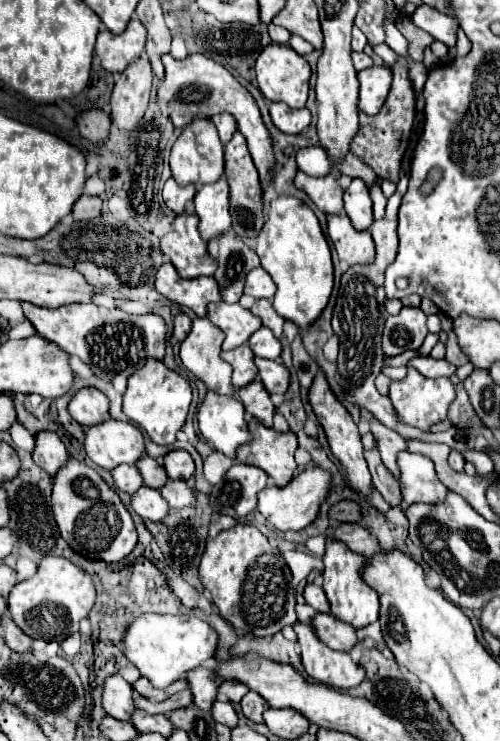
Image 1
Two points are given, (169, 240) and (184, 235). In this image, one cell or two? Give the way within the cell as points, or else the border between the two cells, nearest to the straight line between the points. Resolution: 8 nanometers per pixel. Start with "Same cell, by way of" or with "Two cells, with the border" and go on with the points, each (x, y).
Same cell, by way of (175, 241)

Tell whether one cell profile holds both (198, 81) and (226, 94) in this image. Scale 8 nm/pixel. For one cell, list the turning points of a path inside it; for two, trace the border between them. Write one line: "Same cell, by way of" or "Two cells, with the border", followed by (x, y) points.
Same cell, by way of (216, 83)

